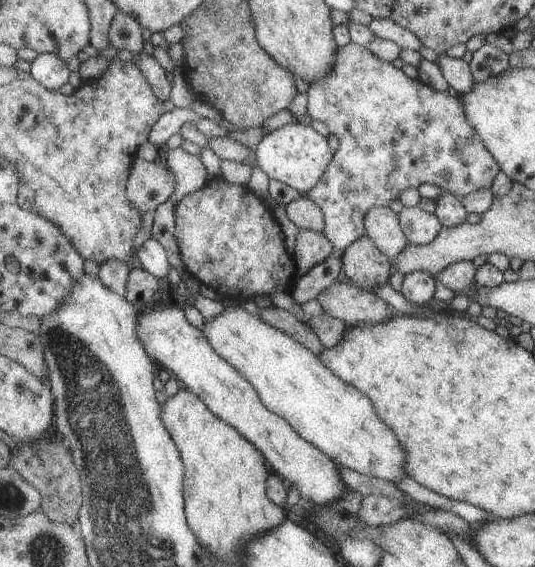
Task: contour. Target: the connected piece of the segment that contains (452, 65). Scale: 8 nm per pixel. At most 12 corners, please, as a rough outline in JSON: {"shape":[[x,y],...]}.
{"shape":[[438,55],[437,65],[458,93],[473,92],[476,81],[465,60]]}

